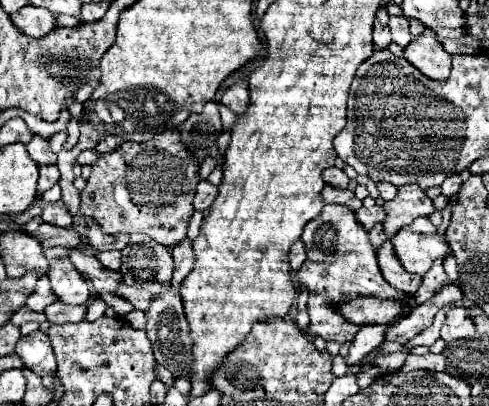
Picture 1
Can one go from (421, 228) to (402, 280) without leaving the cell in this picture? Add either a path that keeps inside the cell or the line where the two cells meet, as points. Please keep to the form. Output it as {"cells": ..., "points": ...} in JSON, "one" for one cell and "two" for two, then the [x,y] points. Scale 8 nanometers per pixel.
{"cells":"two","points":[[387,240],[389,244],[392,244],[394,255],[396,255],[397,260],[400,260],[402,267],[410,273],[423,276]]}

